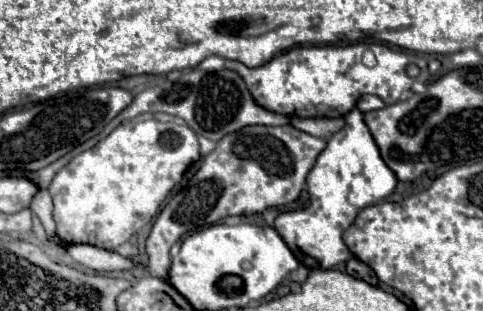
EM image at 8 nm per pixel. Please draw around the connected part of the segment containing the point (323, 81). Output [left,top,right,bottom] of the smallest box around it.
[225,44,429,118]

